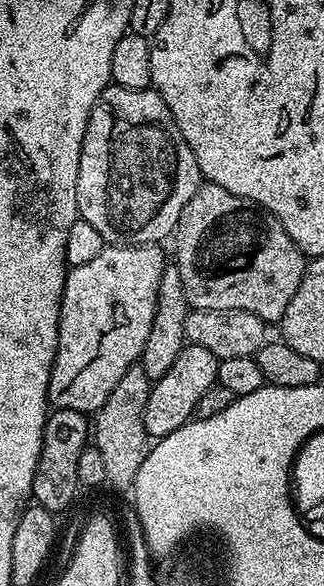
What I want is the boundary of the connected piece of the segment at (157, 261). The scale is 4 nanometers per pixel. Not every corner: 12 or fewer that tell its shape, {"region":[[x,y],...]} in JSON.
{"region":[[105,245],[64,276],[53,408],[95,413],[139,360],[166,266]]}

